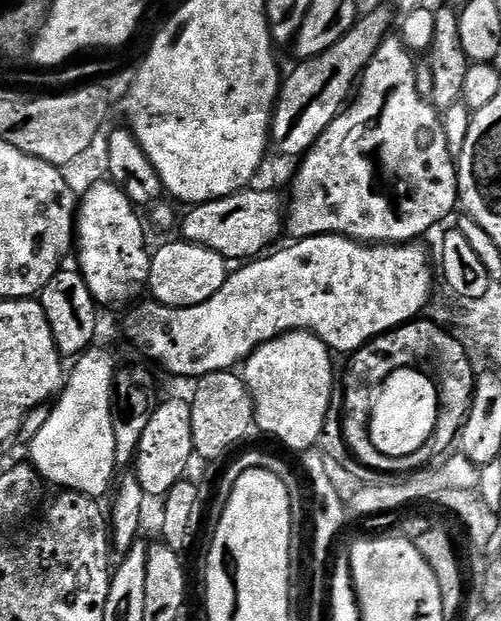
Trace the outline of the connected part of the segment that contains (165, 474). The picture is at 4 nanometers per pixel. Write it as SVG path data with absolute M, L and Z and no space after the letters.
M172 398L169 402L161 401L156 406L141 442L137 446L134 475L149 499L163 499L185 477L188 461L194 458L192 449L192 408L187 401Z

